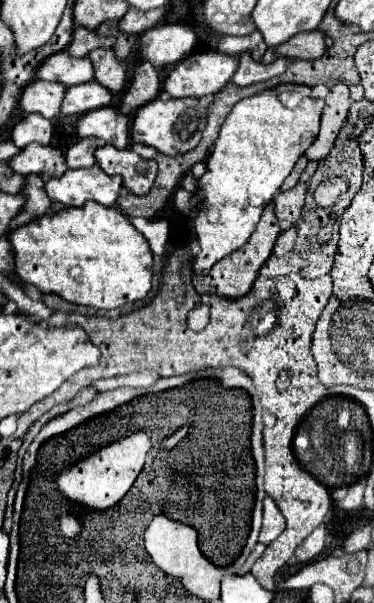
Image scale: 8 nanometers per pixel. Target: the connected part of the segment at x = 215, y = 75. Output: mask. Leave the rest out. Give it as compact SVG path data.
M208 51L184 57L174 71L164 79L162 91L172 99L202 97L218 93L234 75L238 57Z

